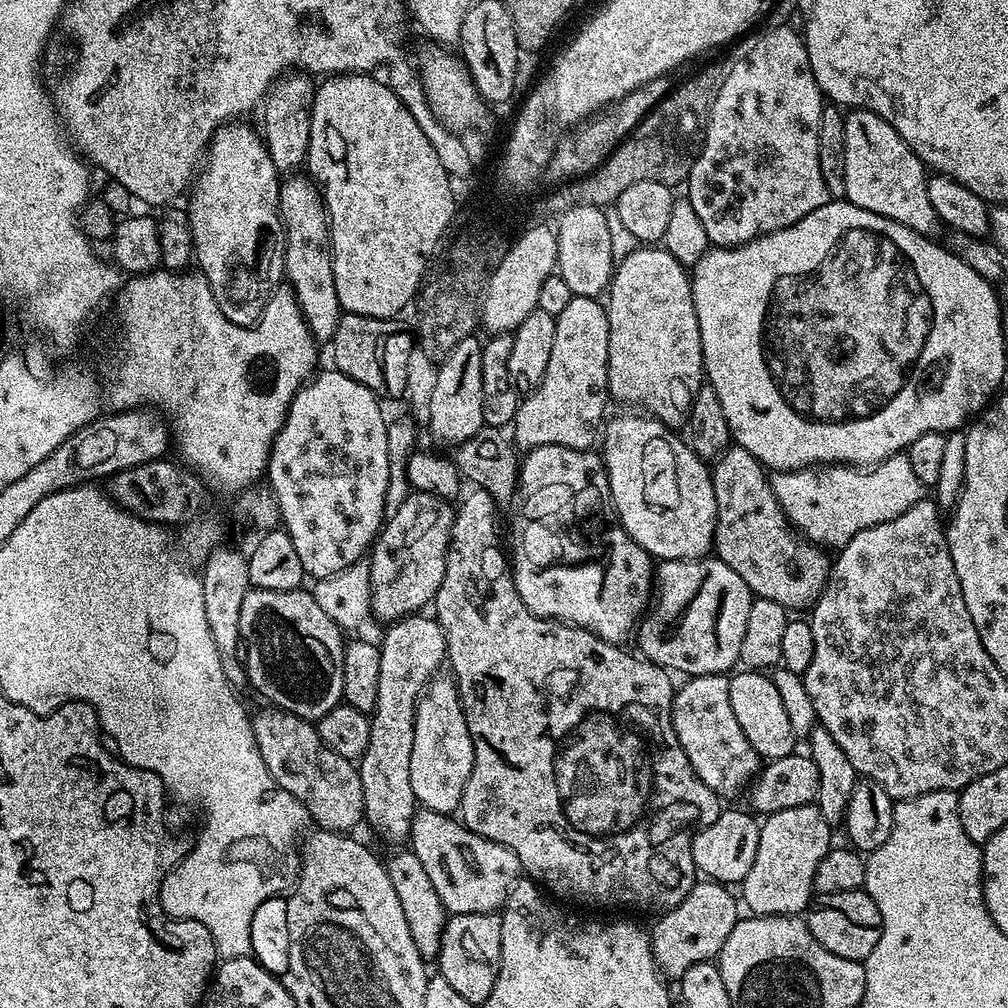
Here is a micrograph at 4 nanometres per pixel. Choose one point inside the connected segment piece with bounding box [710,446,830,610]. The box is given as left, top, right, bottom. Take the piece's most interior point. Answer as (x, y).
(753, 537)

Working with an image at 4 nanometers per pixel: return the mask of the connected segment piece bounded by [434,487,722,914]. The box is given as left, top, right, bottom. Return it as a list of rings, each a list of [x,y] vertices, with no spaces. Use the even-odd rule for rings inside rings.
[[[473,487],[463,493],[452,517],[452,541],[448,544],[446,574],[434,601],[434,618],[444,631],[446,660],[452,663],[451,675],[460,691],[460,703],[464,706],[466,726],[474,746],[474,766],[460,799],[459,815],[462,822],[474,834],[490,838],[518,854],[520,867],[537,884],[543,886],[553,897],[561,901],[573,900],[576,904],[609,904],[620,908],[629,904],[632,908],[653,908],[656,914],[670,911],[698,882],[696,863],[692,857],[692,837],[700,829],[710,826],[720,817],[721,797],[717,796],[690,766],[686,750],[678,742],[672,725],[672,698],[674,695],[673,677],[659,664],[631,656],[623,652],[620,644],[610,644],[600,640],[585,628],[575,628],[572,624],[561,624],[558,620],[544,620],[536,616],[522,602],[516,584],[512,581],[512,570],[507,555],[500,553],[500,536],[496,533],[496,499],[486,490]]]

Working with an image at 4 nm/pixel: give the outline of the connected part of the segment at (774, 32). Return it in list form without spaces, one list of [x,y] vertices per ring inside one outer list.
[[[772,28],[764,32],[752,44],[752,49],[741,60],[731,61],[726,82],[722,90],[718,90],[718,98],[714,98],[714,106],[710,110],[708,126],[704,129],[704,144],[693,164],[686,181],[686,198],[690,206],[694,206],[694,214],[706,229],[709,245],[717,248],[736,248],[760,236],[770,234],[774,230],[782,230],[810,214],[810,210],[818,210],[818,206],[827,204],[830,197],[826,190],[826,182],[822,182],[822,166],[818,166],[818,126],[822,118],[826,100],[822,95],[818,82],[814,78],[814,70],[810,70],[810,58],[804,45],[804,37],[792,28]]]

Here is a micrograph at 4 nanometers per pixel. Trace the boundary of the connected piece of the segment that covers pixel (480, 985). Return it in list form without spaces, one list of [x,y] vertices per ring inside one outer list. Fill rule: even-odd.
[[[490,912],[449,915],[445,919],[444,932],[440,936],[438,975],[446,978],[446,982],[450,982],[450,986],[454,986],[454,991],[462,994],[466,1002],[483,1006],[486,998],[490,998],[490,990],[494,990],[501,954],[502,926],[499,915]]]

